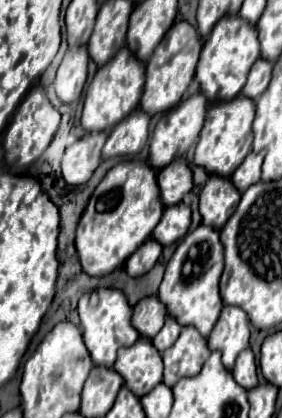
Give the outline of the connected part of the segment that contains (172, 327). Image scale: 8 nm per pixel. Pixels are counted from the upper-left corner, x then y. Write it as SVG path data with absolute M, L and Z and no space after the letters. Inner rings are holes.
M166 317L166 323L164 323L162 331L152 339L152 345L154 345L160 353L164 353L168 347L172 347L172 343L176 343L176 339L178 339L178 335L180 335L180 329L182 329L182 327L178 325L176 319Z

